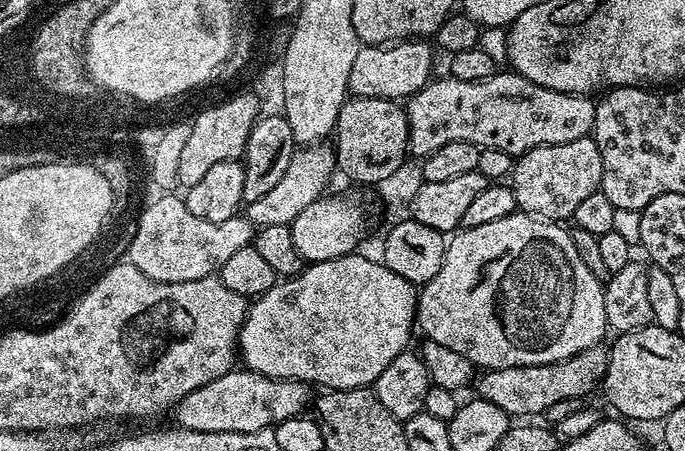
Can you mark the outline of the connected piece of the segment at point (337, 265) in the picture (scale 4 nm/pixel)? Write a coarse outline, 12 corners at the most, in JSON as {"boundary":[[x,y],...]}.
{"boundary":[[353,254],[249,303],[243,367],[367,388],[409,351],[417,285]]}

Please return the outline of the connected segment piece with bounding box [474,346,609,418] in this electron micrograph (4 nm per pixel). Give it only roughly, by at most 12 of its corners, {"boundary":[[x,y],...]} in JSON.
{"boundary":[[607,347],[553,364],[490,368],[475,395],[540,418],[597,391]]}

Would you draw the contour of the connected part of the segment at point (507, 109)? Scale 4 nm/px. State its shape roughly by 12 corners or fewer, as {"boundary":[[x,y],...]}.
{"boundary":[[500,70],[408,97],[408,150],[519,158],[589,135],[596,105]]}

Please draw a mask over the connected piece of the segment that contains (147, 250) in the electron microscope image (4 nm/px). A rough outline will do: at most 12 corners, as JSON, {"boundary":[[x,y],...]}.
{"boundary":[[179,195],[135,221],[126,260],[190,282],[249,247],[247,215],[206,222]]}

